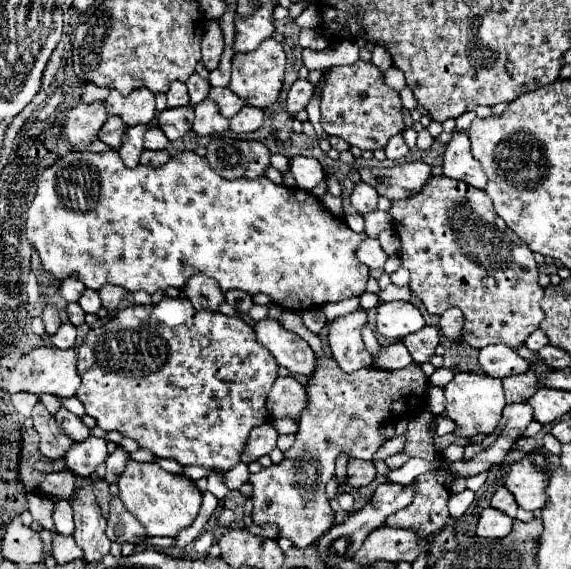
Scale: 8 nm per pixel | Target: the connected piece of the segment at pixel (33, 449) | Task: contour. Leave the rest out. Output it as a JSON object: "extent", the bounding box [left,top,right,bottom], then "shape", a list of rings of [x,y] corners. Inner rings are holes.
{"extent":[18,429,66,487],"shape":[[[26,429],[24,431],[24,439],[22,439],[22,453],[20,453],[20,463],[18,463],[18,471],[22,477],[24,487],[38,487],[40,477],[44,477],[46,473],[52,471],[60,471],[66,469],[64,461],[52,461],[44,455],[40,455],[38,449],[38,435],[34,429]]]}

